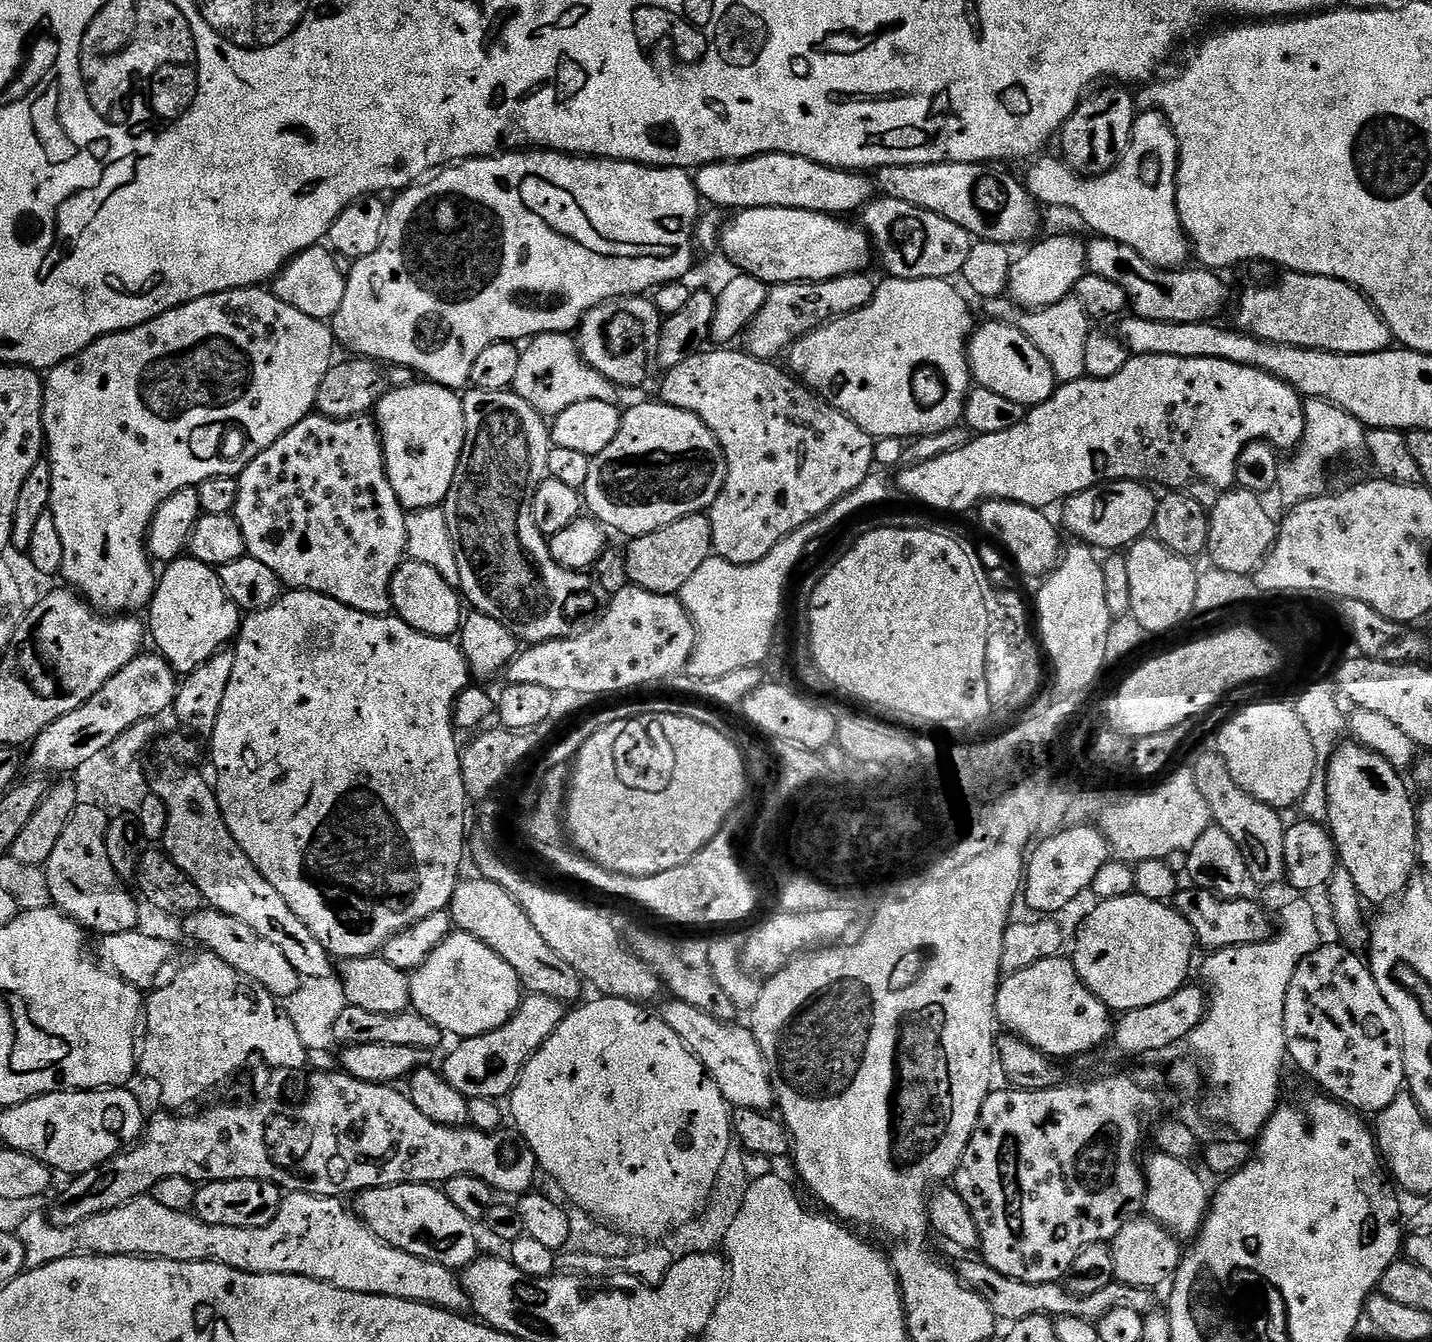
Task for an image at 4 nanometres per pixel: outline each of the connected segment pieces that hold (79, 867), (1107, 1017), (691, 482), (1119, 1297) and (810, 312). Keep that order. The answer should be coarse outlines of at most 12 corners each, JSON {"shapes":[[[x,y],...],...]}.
{"shapes":[[[77,804],[46,865],[51,903],[100,936],[141,908],[106,854],[103,807]],[[1071,959],[1005,975],[996,1019],[1049,1058],[1109,1043]],[[621,415],[587,511],[624,538],[707,513],[726,482],[706,422]],[[980,1258],[958,1275],[997,1321],[1070,1316],[1099,1322],[1124,1305],[1153,1307],[1119,1282],[1075,1296],[1060,1282],[1018,1282]],[[868,274],[773,284],[743,333],[775,361],[803,336],[866,306]]]}

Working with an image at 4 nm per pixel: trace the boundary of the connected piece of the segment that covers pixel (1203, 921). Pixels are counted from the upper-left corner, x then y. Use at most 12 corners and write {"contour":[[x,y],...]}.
{"contour":[[1181,887],[1176,911],[1201,949],[1264,944],[1274,916],[1259,899]]}

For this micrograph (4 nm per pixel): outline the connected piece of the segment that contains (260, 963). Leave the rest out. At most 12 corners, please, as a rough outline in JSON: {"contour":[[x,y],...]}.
{"contour":[[205,906],[184,932],[277,998],[298,990],[286,954],[230,914]]}

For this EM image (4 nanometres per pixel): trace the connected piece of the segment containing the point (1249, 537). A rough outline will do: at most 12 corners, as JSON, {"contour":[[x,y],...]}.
{"contour":[[1241,486],[1208,513],[1211,567],[1252,576],[1277,517]]}

